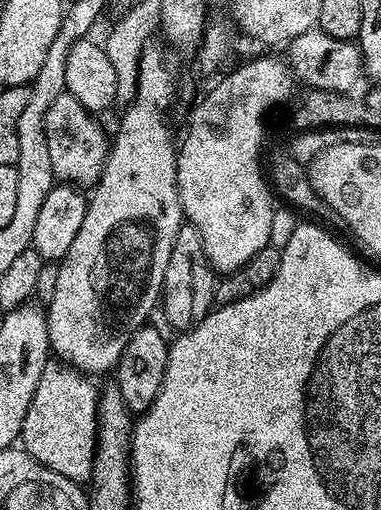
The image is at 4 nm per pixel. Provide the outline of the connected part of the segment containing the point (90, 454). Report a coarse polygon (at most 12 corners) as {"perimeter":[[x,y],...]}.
{"perimeter":[[49,361],[19,442],[87,484],[96,453],[97,384]]}

